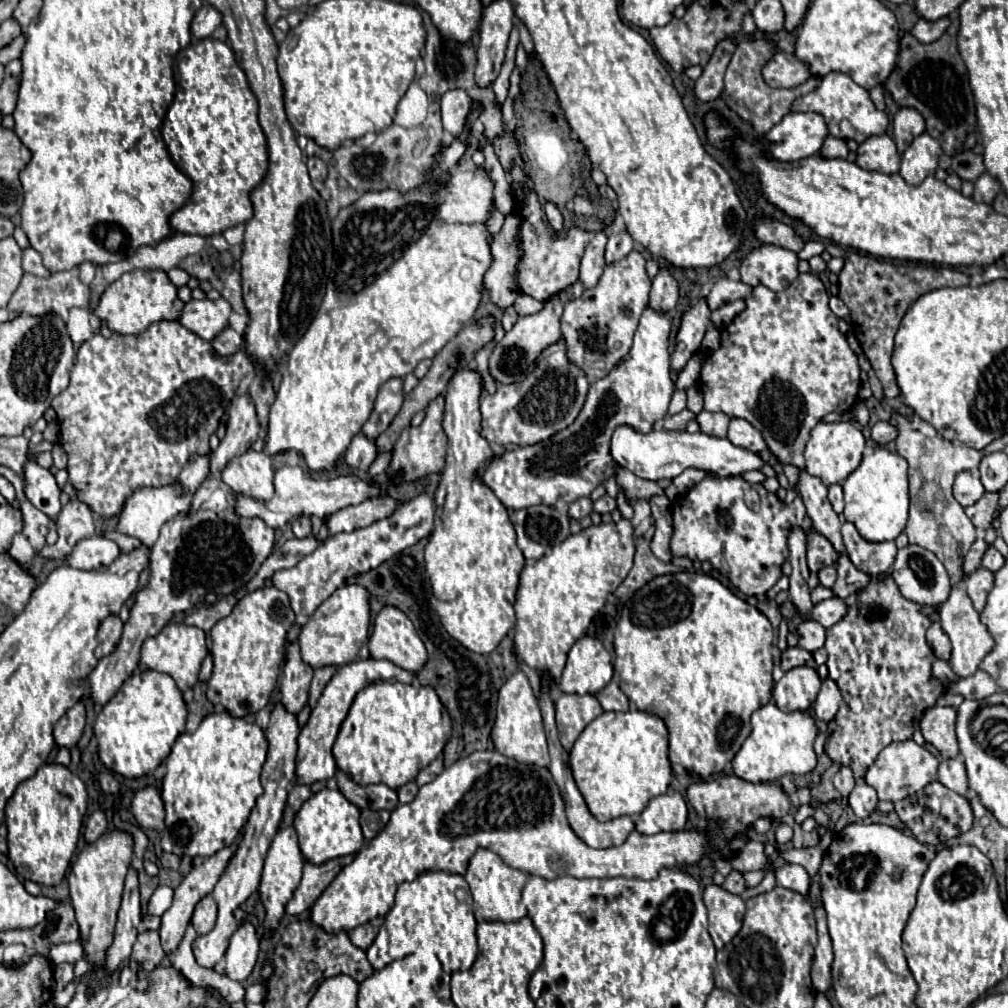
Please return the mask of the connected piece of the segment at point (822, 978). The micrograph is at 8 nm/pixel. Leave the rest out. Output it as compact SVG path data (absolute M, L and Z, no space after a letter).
M822 903L814 907L814 917L818 923L818 945L812 965L812 985L816 991L826 993L832 989L832 939L828 939L828 925L824 923Z

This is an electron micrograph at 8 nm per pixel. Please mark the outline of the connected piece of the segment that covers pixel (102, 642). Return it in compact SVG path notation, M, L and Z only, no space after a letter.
M114 615L102 621L100 631L98 631L98 645L94 652L97 659L110 655L118 647L120 635L122 635L122 627L124 625L122 625L120 617L114 617Z

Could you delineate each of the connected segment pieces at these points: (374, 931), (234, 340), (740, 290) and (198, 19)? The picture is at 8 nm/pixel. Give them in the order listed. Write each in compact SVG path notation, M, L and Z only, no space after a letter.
M376 917L364 925L358 925L356 929L350 931L350 941L360 949L368 949L372 945L374 937L378 935L378 929L382 927L382 923L384 923L384 917Z
M230 327L222 329L216 339L212 341L212 347L220 353L220 355L232 355L242 347L242 335L238 335L236 331L232 331Z
M720 277L712 285L710 293L706 295L706 303L708 303L710 311L716 311L718 307L722 307L722 305L726 305L730 301L746 299L750 295L750 291L752 291L752 287L746 285L746 283L742 283L742 281L732 281L728 277Z
M204 5L200 11L196 11L194 19L192 19L192 35L198 39L210 37L222 23L222 15L216 7L212 5Z

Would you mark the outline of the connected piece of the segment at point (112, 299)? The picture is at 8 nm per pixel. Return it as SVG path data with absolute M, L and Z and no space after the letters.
M132 271L114 281L93 312L108 323L110 331L120 335L142 333L148 325L162 319L178 319L184 303L176 295L176 287L168 281L164 271Z

